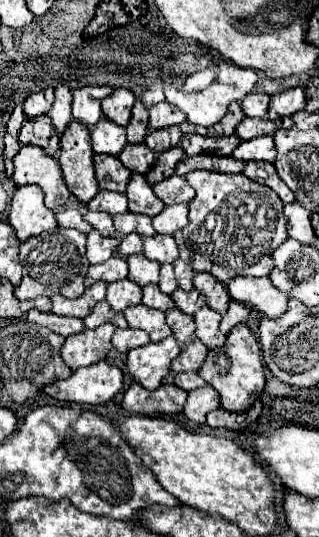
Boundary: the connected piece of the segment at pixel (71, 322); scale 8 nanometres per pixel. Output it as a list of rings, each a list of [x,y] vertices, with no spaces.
[[[36,309],[28,311],[28,321],[36,323],[36,325],[44,325],[64,337],[84,331],[84,323],[78,317],[60,317],[56,313],[44,313],[44,311],[36,311]]]

